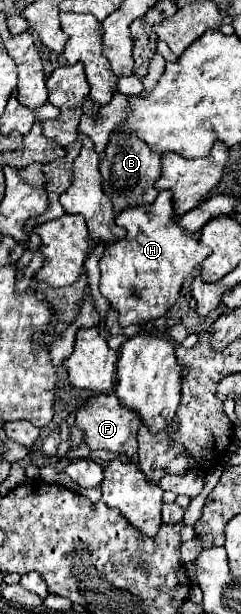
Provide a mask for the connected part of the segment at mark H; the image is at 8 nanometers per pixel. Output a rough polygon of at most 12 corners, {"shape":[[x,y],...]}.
{"shape":[[171,192],[129,206],[99,260],[121,326],[157,320],[211,254]]}

